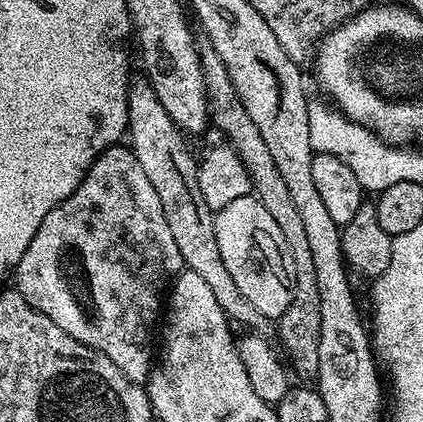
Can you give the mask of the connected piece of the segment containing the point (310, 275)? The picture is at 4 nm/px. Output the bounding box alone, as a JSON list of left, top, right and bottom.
[198,39,322,379]

